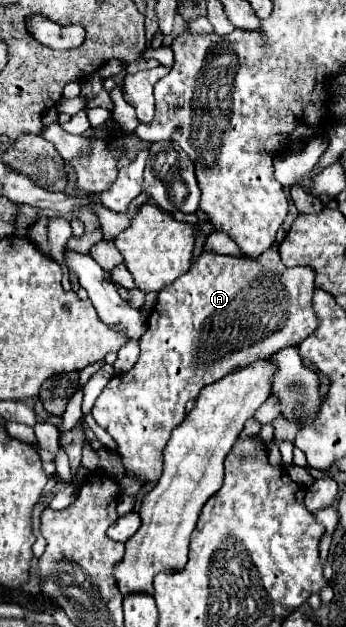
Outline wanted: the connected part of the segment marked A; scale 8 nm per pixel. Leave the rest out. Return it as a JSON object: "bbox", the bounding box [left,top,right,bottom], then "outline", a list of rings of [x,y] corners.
{"bbox":[92,247,318,481],"outline":[[[270,247],[266,249],[258,259],[244,259],[244,257],[230,257],[230,255],[218,255],[218,253],[208,253],[208,251],[202,251],[202,255],[192,263],[190,271],[182,277],[178,277],[174,283],[170,283],[168,287],[164,287],[160,293],[158,293],[158,301],[154,305],[154,309],[150,311],[150,317],[148,317],[148,331],[140,337],[140,359],[138,363],[128,371],[128,373],[122,373],[122,375],[114,375],[108,385],[102,389],[102,393],[98,395],[94,407],[92,407],[92,417],[96,419],[96,423],[100,427],[106,429],[108,435],[112,435],[112,439],[118,443],[118,453],[122,455],[122,463],[126,467],[126,475],[130,477],[138,477],[140,481],[158,481],[158,477],[162,475],[162,467],[164,467],[164,447],[170,439],[170,433],[184,421],[184,415],[186,415],[186,401],[198,397],[198,393],[202,391],[202,387],[206,385],[212,385],[216,381],[220,381],[222,377],[226,377],[228,373],[240,369],[242,365],[250,365],[254,363],[256,359],[264,359],[264,357],[270,357],[270,353],[276,353],[278,349],[282,349],[284,345],[294,345],[294,343],[302,343],[306,337],[310,337],[314,333],[314,329],[318,329],[318,319],[316,319],[316,313],[312,309],[312,295],[314,295],[314,271],[312,269],[306,269],[306,267],[286,267],[282,265],[280,261],[280,253],[278,253],[278,247]]]}

